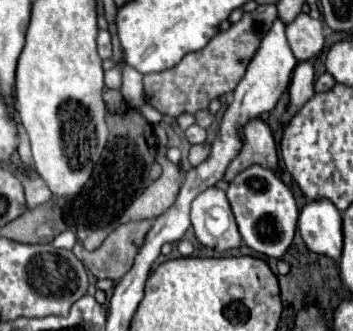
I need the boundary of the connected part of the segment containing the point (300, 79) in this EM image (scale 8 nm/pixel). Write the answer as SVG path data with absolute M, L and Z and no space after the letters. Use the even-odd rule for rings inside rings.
M300 62L294 68L288 92L290 92L290 106L282 116L282 124L286 124L294 116L294 112L314 96L314 68L310 62Z

